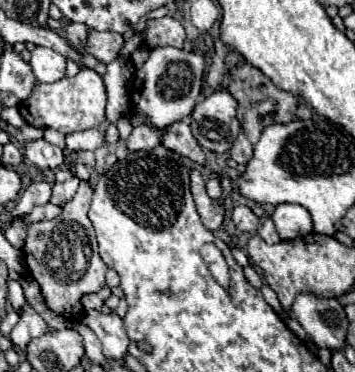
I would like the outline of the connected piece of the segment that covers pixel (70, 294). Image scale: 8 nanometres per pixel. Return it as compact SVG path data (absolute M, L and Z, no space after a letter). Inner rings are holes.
M81 182L77 194L63 206L57 218L33 222L29 226L23 248L27 270L39 282L45 304L63 318L79 318L79 322L85 314L81 298L89 292L99 292L105 286L107 272L107 266L99 256L95 230L91 226L91 220L87 218L91 196L93 190L89 182Z

